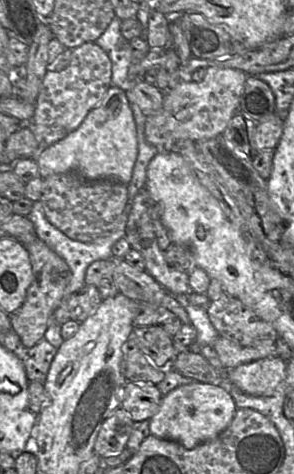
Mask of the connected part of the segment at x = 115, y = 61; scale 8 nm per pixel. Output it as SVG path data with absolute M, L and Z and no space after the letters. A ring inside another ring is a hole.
M115 16L94 43L102 48L111 60L112 85L127 91L133 48L121 32L121 22L122 20Z

